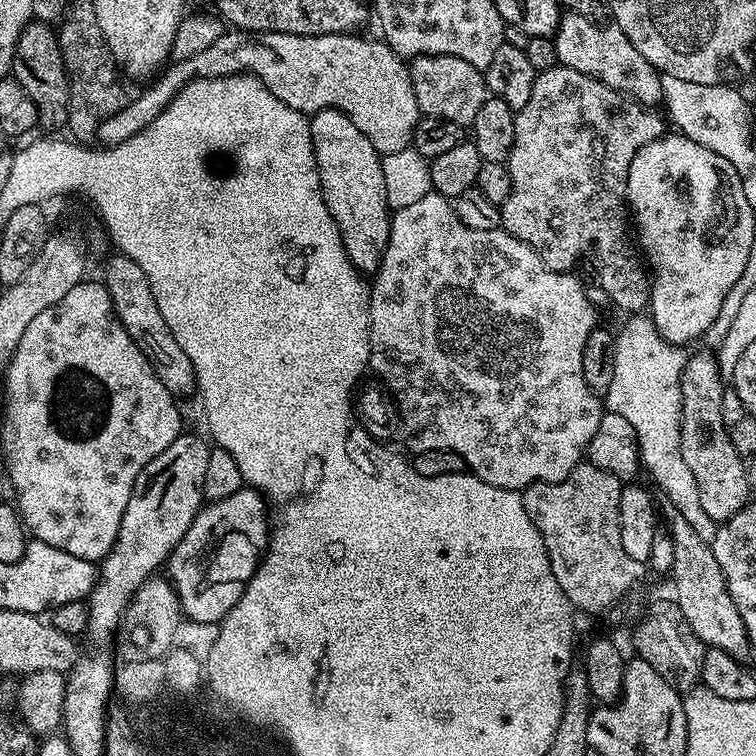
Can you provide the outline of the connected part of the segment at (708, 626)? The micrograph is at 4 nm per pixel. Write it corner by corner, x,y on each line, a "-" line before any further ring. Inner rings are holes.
661,503
658,512
674,542
674,566
670,573
672,584
676,587
674,602
682,610
690,630
694,630
694,634
698,634
700,641
707,647
726,650
726,654
735,660
747,661
754,649
748,641
742,614
738,614
738,606
734,606
734,598
730,598
722,566
718,566
718,558
714,558
711,543
698,538
694,526
690,526
690,522
678,514
674,505

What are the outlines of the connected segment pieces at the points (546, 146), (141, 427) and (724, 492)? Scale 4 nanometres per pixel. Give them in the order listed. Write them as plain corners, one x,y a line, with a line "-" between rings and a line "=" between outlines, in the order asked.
557,66
537,72
534,90
530,90
530,102
516,112
514,146
507,163
512,189
510,198
499,205
503,231
526,242
526,246
530,246
530,250
534,250
550,270
572,272
575,264
581,263
578,254
580,240
584,240
584,236
576,236
576,232
572,232
572,208
576,208
572,200
576,200
576,196
584,200
584,192
576,188
576,168
580,168
584,160
576,160
576,156
600,156
600,152
612,152
612,156
632,160
642,146
654,142
665,132
665,117
655,107
645,107
630,95
624,95
586,74
578,74
578,70
=
82,282
74,286
70,294
54,302
54,306
42,310
42,314
38,314
34,322
26,326
26,334
22,334
15,352
7,361
8,410
4,414
4,456
8,459
8,476
12,479
13,490
16,491
15,503
18,505
25,529
35,539
46,542
58,550
66,550
66,554
74,554
74,558
100,562
116,544
122,526
122,516
126,514
126,504
130,502
130,494
134,490
134,482
138,482
138,474
142,474
144,467
154,458
158,458
158,454
162,454
162,450
166,450
170,442
182,435
182,428
180,412
176,409
177,397
172,396
170,390
166,390
166,386
162,386
146,354
142,354
134,338
126,334
126,326
122,326
114,310
114,302
110,302
110,294
104,289
103,283
88,283
=
700,350
700,353
689,355
680,379
682,386
682,418
680,419
680,445
682,458
686,458
686,466
690,466
690,474
694,474
694,482
698,482
698,499
702,501
702,510
710,514
717,522
728,520
744,505
749,503
748,470
745,461
734,450
734,442
726,434
726,426
722,422
722,394
726,387
720,378
720,366
715,355

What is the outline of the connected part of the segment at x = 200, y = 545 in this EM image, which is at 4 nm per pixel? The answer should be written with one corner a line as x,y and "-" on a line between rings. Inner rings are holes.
242,487
230,498
213,500
205,503
199,514
194,518
190,530
186,530
178,546
168,555
166,569
172,579
170,588
180,598
183,615
188,616
196,624
219,625
228,615
229,610
240,597
242,586
256,573
256,566
260,563
270,539
270,508
263,495
255,488

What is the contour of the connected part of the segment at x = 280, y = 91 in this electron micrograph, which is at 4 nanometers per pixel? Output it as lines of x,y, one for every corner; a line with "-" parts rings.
239,30
229,31
214,46
202,50
195,58
186,58
169,63
147,85
145,92
140,92
136,97
129,99
118,114
114,114
100,127
98,140
104,146
115,146
126,142
126,138
134,138
144,128
158,118
166,110
166,106
176,97
191,80
202,78
222,78
223,76
238,76
241,74
254,74
286,106
290,106
295,112
315,114
323,108
337,108
382,154
401,151
412,143
412,135
416,129
416,123
422,119
420,107
414,98
414,86
410,82
408,64
393,50
383,39
363,40
363,35
349,34
339,36
338,34
326,34
325,36
291,36
281,32
257,32
249,34

